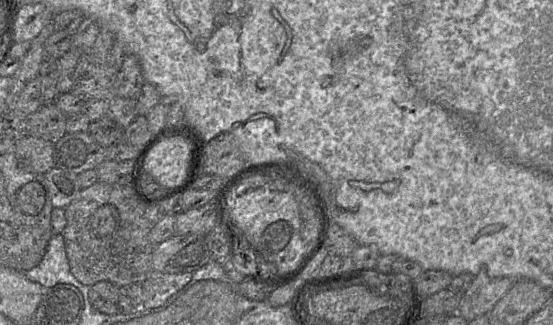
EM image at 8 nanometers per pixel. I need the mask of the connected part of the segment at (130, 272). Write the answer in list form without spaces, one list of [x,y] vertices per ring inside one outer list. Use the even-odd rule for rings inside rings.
[[[96,182],[79,191],[65,208],[67,224],[63,230],[65,250],[70,271],[82,284],[92,286],[99,281],[109,281],[117,287],[141,283],[151,270],[155,245],[150,240],[153,224],[146,218],[146,206],[136,197],[128,185]]]

